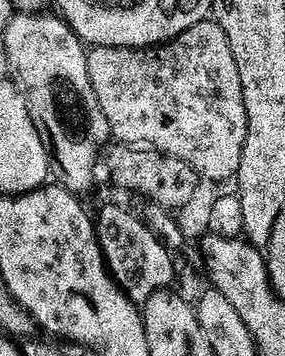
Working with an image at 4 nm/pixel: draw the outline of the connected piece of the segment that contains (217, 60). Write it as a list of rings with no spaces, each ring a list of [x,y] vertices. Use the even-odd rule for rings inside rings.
[[[203,21],[197,23],[192,29],[188,29],[178,39],[173,39],[170,43],[164,43],[160,47],[151,47],[149,49],[123,49],[120,47],[94,47],[93,50],[85,56],[84,75],[90,78],[90,87],[94,90],[94,99],[98,102],[98,107],[102,110],[102,115],[106,118],[106,123],[110,126],[112,134],[118,138],[119,144],[125,145],[131,149],[149,149],[168,160],[177,161],[182,167],[191,167],[204,178],[213,180],[223,179],[225,176],[237,176],[240,167],[240,157],[242,156],[242,143],[246,139],[245,130],[240,129],[240,123],[234,120],[234,115],[230,112],[230,91],[221,83],[218,78],[222,71],[230,71],[233,68],[231,59],[231,49],[228,45],[228,39],[224,37],[224,29],[220,29],[218,23],[213,21]]]

